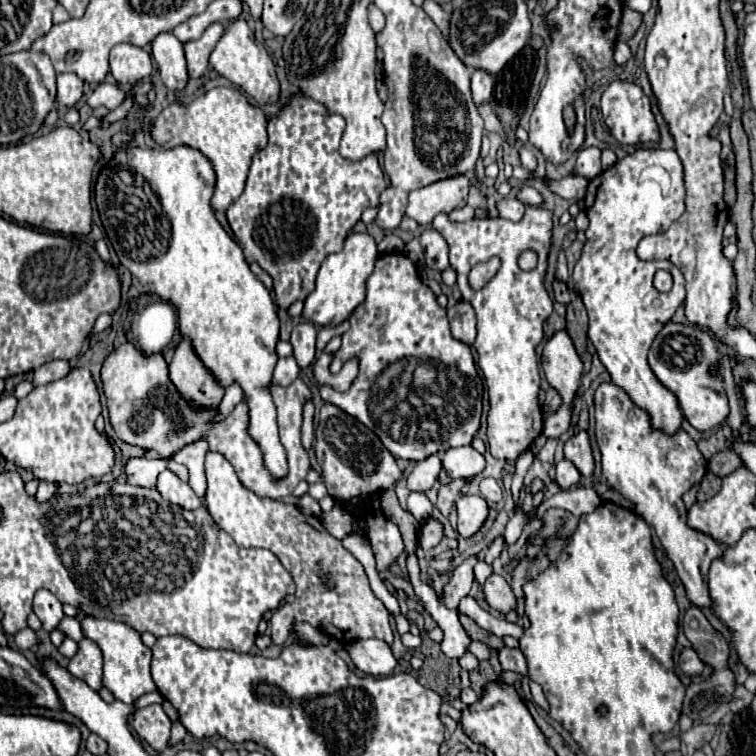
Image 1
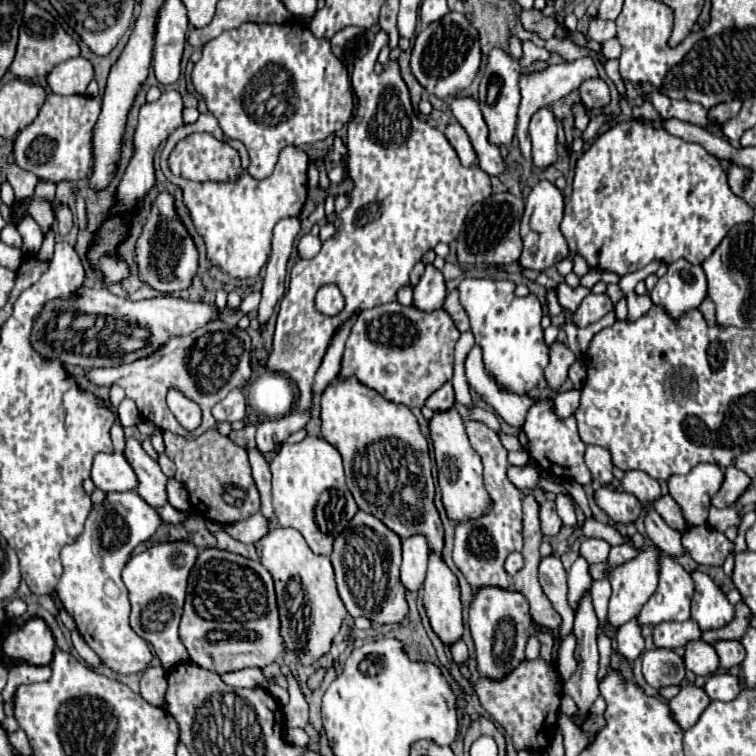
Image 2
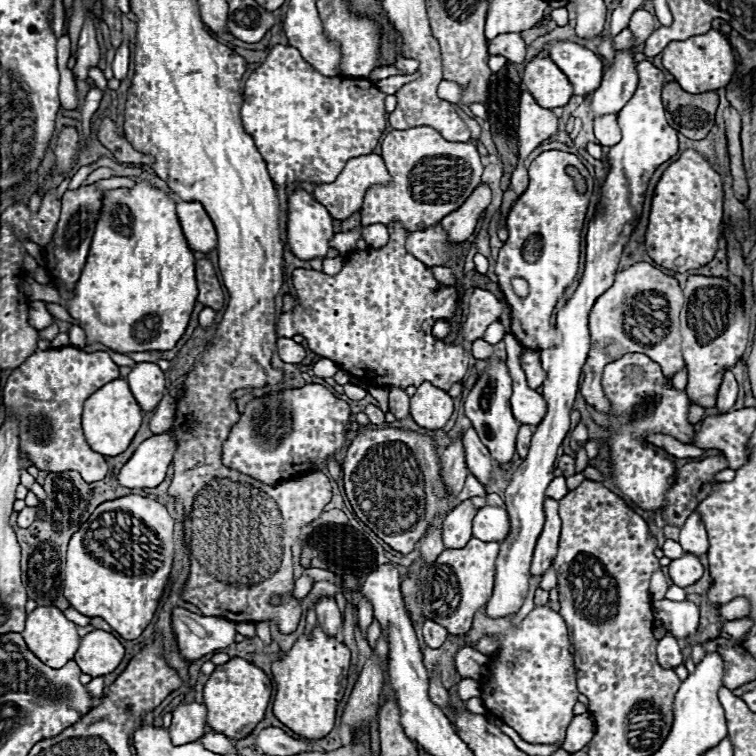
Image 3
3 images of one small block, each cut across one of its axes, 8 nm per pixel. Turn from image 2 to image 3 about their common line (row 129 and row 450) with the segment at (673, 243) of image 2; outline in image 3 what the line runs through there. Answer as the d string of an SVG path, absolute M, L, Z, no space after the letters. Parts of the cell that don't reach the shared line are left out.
M626 354L604 368L602 386L612 402L614 412L608 416L608 432L610 438L608 450L612 458L612 480L620 488L620 492L642 510L660 510L664 504L666 488L674 478L674 462L666 456L662 448L644 446L646 432L662 432L678 438L680 442L690 442L694 438L694 426L688 422L688 406L690 400L686 392L678 392L672 388L670 380L666 380L660 372L660 366L650 360L646 354Z

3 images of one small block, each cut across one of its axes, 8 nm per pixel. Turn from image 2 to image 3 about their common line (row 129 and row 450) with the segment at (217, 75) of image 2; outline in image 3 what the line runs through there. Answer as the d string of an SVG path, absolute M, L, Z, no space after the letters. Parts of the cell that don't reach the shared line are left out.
M306 384L300 388L270 392L260 398L252 398L246 404L244 412L240 414L240 420L232 426L228 438L222 444L222 464L232 470L238 470L240 474L252 476L268 486L276 486L284 480L300 478L308 472L318 470L322 464L326 464L330 456L336 456L344 448L350 416L352 416L350 406L338 400L322 384Z

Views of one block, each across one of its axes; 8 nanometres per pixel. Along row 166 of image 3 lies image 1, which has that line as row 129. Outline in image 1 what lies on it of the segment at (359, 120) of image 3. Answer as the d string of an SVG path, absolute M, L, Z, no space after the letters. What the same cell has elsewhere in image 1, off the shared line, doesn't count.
M296 94L276 118L268 120L268 146L254 156L242 196L226 210L230 228L238 238L236 242L244 250L246 260L256 260L272 276L276 302L284 310L296 300L304 300L314 290L314 278L322 260L328 254L342 250L342 244L352 226L360 220L360 214L366 208L376 206L380 192L386 188L384 174L374 154L358 162L338 154L342 132L342 116L326 116L326 108L320 102Z

